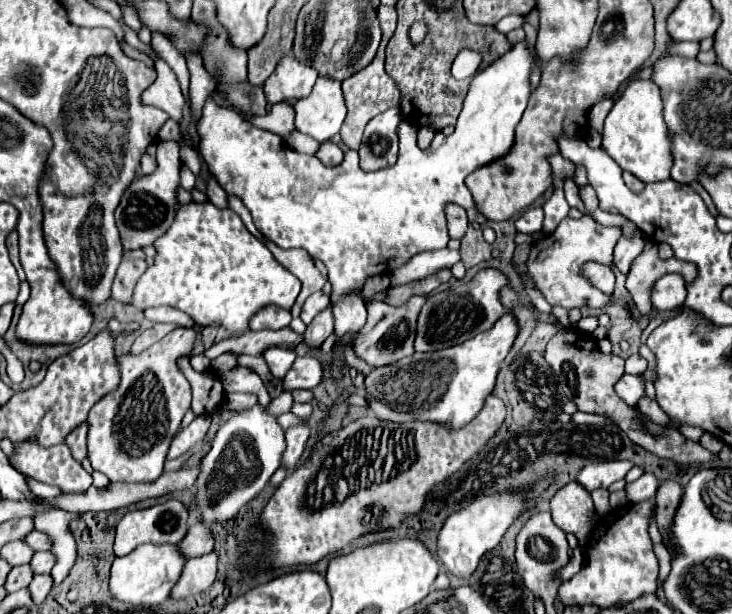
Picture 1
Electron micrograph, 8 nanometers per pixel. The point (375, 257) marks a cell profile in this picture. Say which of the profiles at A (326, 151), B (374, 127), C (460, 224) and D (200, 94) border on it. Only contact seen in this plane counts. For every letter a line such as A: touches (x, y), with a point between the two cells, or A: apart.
A: touches (328, 165)
B: touches (387, 166)
C: touches (446, 217)
D: touches (203, 106)

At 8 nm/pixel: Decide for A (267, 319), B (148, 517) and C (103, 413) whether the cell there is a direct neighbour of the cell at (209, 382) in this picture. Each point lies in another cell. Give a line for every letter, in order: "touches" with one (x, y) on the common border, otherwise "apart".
A: apart
B: apart
C: touches (186, 377)

